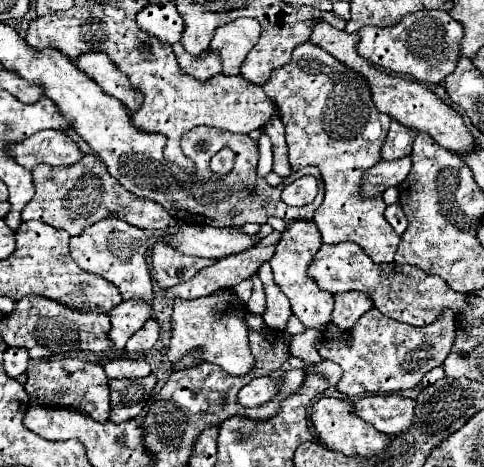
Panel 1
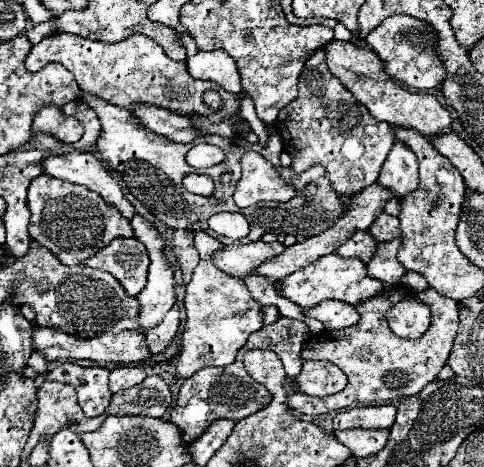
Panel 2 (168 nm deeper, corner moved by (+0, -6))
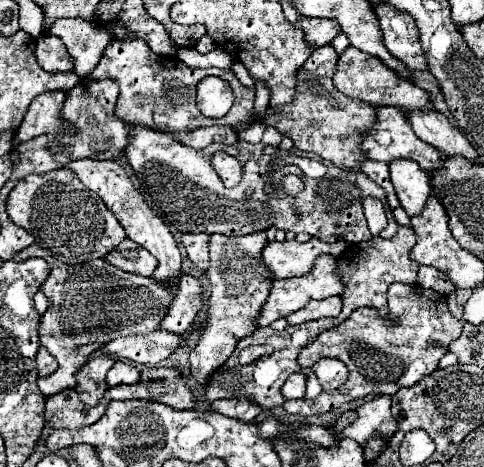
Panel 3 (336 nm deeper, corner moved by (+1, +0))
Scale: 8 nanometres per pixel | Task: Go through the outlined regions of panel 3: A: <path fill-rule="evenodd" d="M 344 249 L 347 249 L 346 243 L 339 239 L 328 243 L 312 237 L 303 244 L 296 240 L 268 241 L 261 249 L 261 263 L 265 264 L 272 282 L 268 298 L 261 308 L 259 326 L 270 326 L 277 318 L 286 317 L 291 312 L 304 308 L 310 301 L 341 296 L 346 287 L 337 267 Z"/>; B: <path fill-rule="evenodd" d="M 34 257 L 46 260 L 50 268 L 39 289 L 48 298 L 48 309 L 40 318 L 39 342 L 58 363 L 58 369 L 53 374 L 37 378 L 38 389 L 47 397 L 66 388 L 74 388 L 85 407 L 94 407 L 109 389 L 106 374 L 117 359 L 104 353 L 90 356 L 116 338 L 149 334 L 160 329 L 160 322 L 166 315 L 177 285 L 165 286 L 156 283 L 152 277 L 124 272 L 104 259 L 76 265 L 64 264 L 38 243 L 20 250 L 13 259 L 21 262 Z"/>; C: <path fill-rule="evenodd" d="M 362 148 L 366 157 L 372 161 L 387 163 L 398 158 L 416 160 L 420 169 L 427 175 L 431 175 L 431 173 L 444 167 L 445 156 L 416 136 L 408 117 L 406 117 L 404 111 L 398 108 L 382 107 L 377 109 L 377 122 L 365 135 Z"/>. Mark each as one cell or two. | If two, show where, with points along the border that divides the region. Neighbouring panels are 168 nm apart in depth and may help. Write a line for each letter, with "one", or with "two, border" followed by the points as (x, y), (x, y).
A: two, border (338, 257), (322, 253), (312, 261), (312, 265), (307, 272), (272, 281)
B: two, border (89, 356), (75, 371), (75, 388)
C: one

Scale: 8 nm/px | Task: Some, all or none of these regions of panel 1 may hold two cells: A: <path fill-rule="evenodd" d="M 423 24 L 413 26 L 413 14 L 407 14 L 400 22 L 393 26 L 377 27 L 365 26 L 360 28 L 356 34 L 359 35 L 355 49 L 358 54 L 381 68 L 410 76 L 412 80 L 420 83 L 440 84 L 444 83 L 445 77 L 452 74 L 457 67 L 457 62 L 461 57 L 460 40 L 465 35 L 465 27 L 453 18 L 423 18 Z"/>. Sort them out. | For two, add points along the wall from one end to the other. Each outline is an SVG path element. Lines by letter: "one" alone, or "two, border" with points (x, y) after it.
A: one

